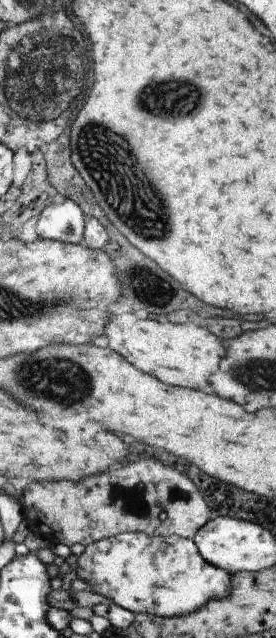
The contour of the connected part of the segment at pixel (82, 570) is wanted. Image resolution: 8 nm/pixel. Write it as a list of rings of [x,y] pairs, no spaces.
[[[124,532],[84,545],[74,565],[76,578],[89,584],[89,589],[129,612],[145,613],[156,617],[174,617],[197,610],[209,599],[225,596],[230,587],[228,572],[205,562],[191,539],[177,535],[146,535]]]

